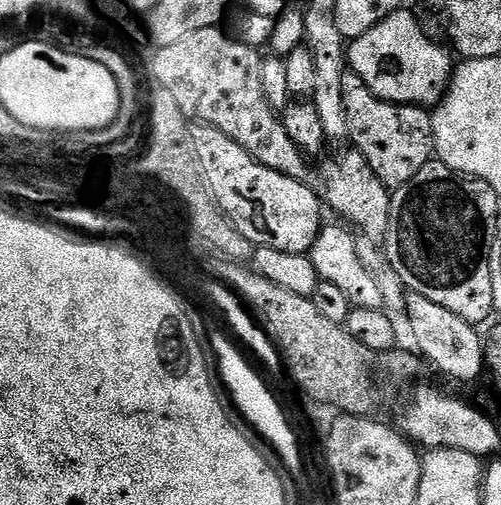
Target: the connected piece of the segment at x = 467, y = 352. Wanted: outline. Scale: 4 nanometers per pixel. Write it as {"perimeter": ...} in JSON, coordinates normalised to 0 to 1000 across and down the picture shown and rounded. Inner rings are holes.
{"perimeter":[[[824,578],[812,582],[810,628],[820,642],[820,659],[828,665],[826,689],[858,729],[862,723],[878,731],[888,745],[908,754],[948,754],[962,739],[966,745],[968,675],[962,665],[956,669],[958,653],[950,646],[904,624],[904,616],[888,616],[888,608],[864,600],[864,592],[848,592],[848,584]]]}

